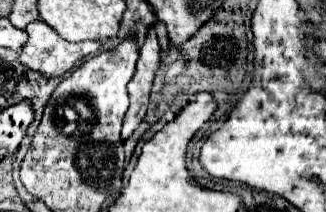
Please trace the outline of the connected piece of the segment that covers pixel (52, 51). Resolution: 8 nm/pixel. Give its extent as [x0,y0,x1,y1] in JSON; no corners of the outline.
[19,20,101,78]

